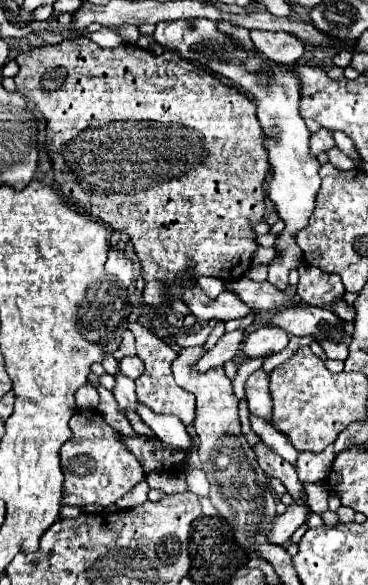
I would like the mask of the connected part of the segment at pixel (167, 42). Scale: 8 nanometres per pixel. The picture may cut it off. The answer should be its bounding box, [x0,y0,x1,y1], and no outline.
[154,19,320,291]

